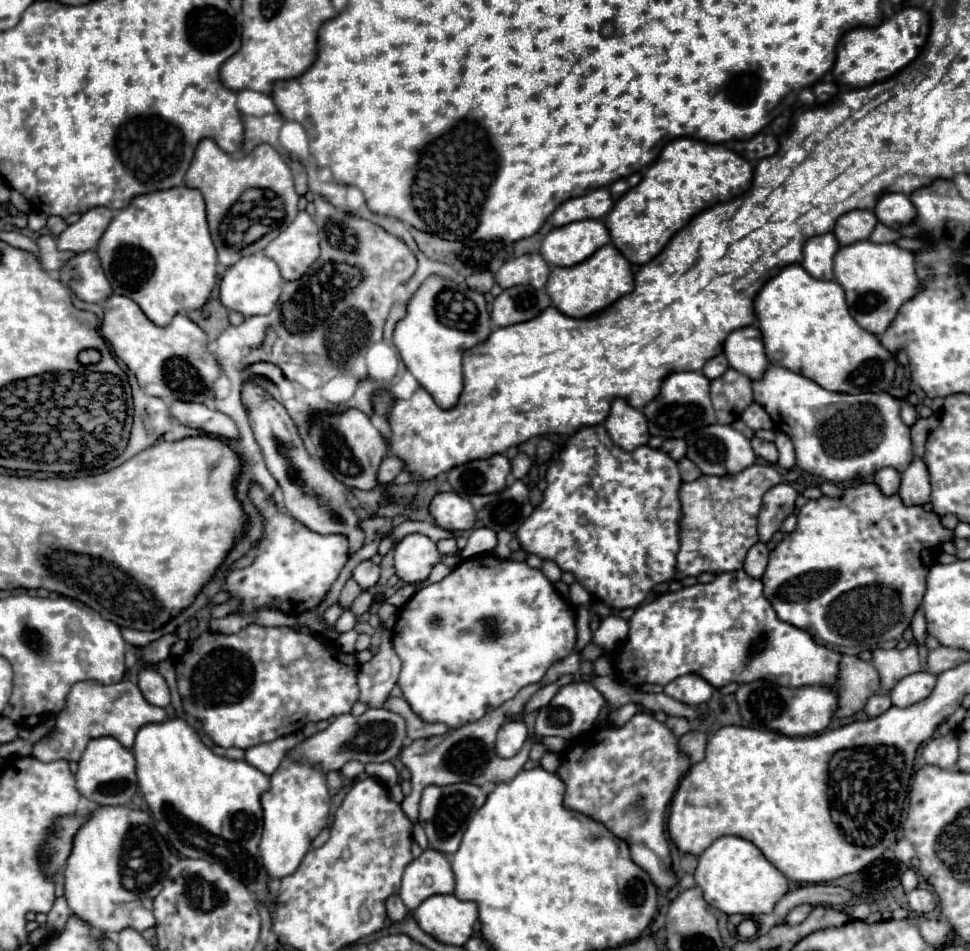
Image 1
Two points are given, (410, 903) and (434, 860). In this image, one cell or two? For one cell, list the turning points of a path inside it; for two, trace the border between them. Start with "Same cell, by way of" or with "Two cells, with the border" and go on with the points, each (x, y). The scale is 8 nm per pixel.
Same cell, by way of (408, 880), (426, 869)

